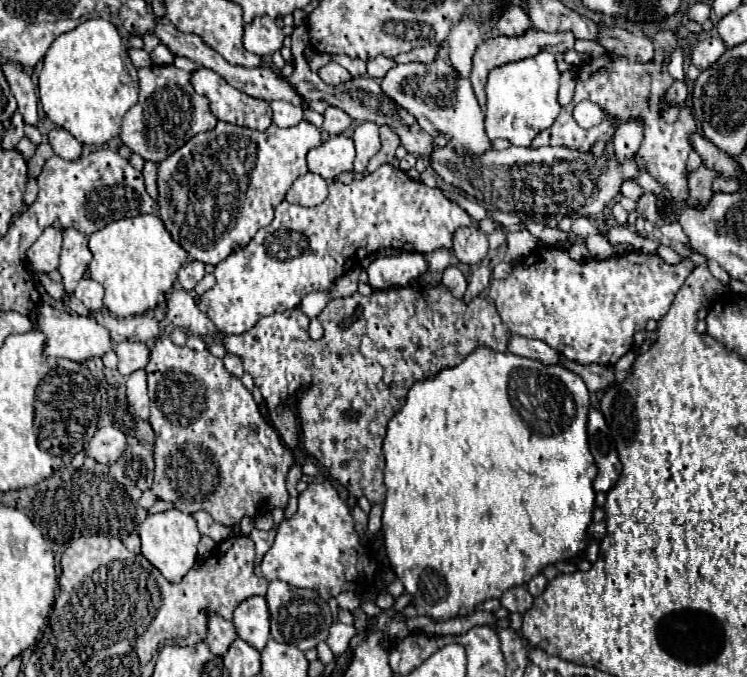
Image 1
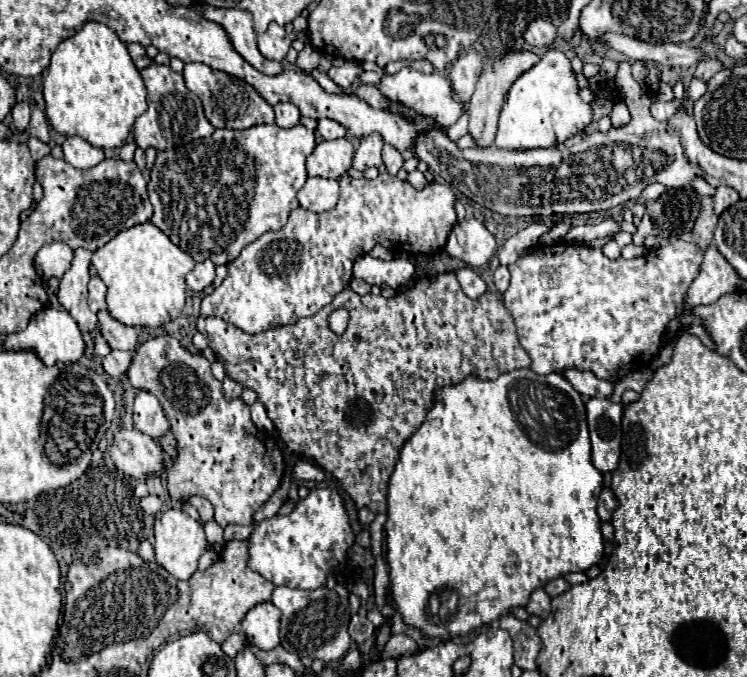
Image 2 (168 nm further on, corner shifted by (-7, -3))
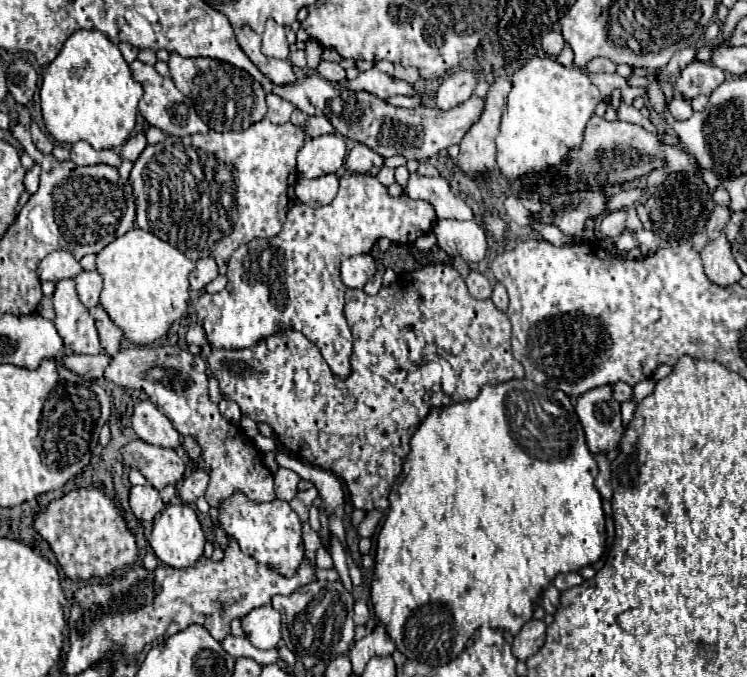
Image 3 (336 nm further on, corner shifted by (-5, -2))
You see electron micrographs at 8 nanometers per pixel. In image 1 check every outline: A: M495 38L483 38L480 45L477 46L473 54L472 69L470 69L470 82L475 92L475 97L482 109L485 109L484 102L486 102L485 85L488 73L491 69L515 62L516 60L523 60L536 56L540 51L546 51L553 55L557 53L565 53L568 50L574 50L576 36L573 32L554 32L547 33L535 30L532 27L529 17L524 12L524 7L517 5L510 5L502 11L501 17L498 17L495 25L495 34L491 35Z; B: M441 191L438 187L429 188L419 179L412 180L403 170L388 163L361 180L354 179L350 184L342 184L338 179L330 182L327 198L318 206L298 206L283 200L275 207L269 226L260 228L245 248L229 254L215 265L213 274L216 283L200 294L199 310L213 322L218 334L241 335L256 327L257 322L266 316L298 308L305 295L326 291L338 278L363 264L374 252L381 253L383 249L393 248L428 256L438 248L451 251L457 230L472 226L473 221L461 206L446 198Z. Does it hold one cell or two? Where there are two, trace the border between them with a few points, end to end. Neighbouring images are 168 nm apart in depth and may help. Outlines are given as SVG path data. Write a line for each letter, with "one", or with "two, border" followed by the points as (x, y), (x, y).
A: two, border (531, 26), (518, 35), (495, 34)
B: one

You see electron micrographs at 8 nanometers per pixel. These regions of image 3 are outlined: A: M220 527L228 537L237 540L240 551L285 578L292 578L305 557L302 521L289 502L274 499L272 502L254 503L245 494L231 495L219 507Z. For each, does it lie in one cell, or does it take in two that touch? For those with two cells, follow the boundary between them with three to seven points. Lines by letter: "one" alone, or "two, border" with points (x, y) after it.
A: one

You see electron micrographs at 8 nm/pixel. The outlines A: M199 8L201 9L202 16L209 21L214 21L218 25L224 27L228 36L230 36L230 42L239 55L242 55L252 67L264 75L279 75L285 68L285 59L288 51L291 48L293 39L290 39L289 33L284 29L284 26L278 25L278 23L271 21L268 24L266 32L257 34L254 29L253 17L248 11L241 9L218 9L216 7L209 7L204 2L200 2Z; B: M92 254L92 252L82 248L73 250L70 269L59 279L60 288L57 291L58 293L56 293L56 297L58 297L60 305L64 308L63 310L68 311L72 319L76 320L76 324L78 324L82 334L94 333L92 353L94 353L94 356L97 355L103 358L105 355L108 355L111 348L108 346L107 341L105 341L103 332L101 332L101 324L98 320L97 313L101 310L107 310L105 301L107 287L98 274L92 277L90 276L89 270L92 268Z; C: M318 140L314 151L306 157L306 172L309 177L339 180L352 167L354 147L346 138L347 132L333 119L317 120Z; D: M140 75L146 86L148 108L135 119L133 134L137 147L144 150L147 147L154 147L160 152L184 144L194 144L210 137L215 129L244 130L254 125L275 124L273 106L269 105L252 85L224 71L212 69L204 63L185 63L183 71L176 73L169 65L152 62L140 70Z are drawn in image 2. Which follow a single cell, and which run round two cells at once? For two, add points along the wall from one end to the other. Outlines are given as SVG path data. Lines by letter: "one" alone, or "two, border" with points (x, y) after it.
A: two, border (257, 34), (257, 49), (267, 58), (284, 63)
B: two, border (91, 277), (87, 282), (86, 302), (89, 308), (96, 314)
C: two, border (345, 137), (331, 139), (318, 139)
D: two, border (181, 73), (183, 83), (199, 99), (205, 118), (215, 128)

